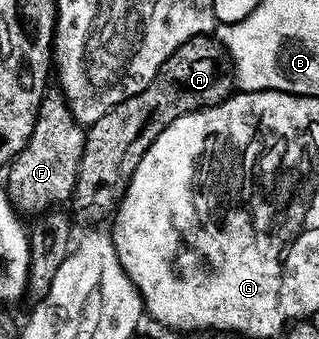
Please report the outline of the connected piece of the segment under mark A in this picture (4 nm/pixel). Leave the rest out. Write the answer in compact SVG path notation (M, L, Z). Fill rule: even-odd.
M201 36L186 40L158 68L154 80L134 96L122 100L106 116L87 127L82 148L82 160L78 168L76 181L77 219L85 218L96 222L113 213L114 207L121 199L126 183L136 171L138 160L150 148L150 144L178 116L195 110L203 110L224 101L234 90L234 78L230 73L228 51L212 36Z

